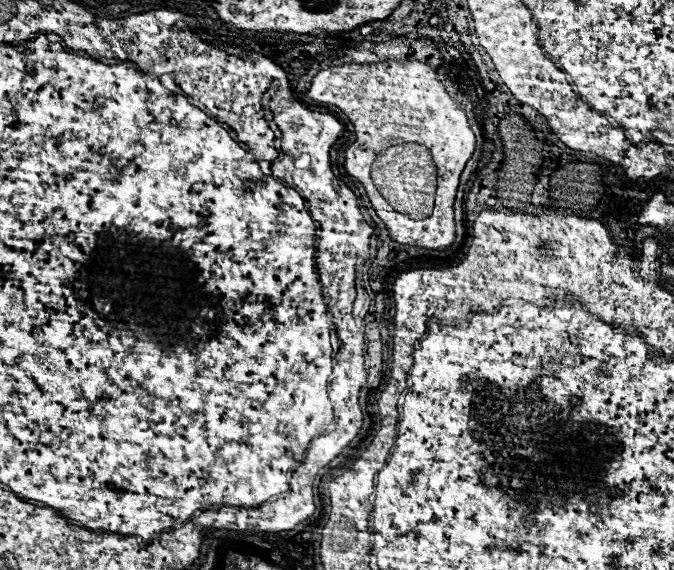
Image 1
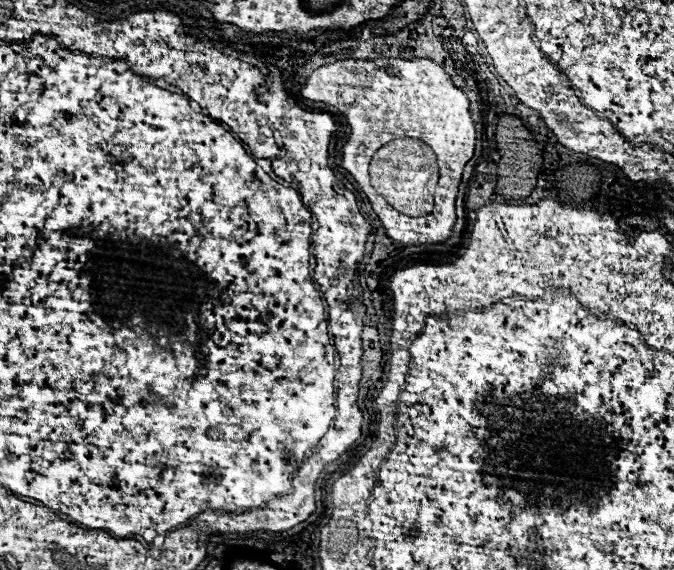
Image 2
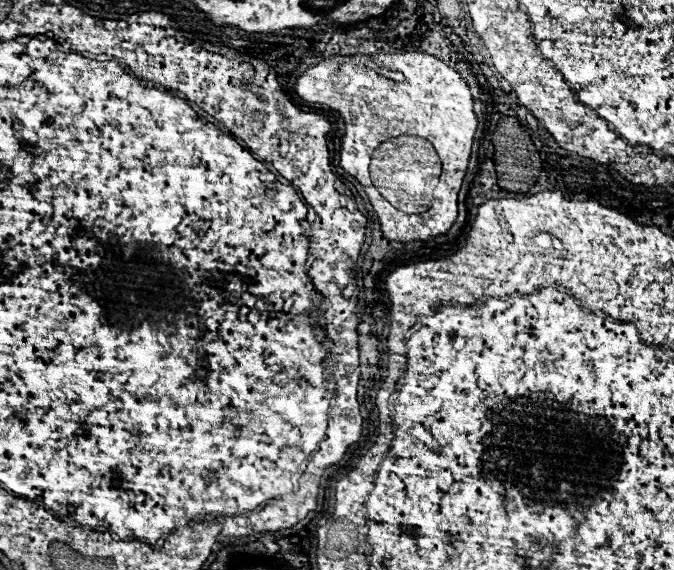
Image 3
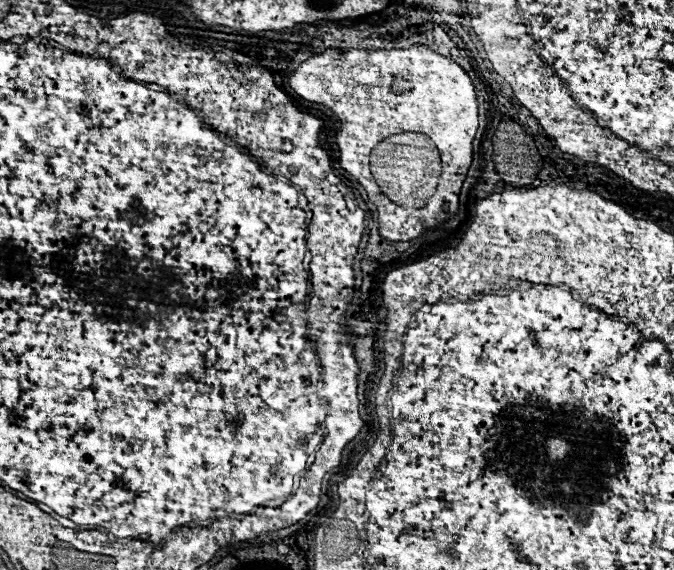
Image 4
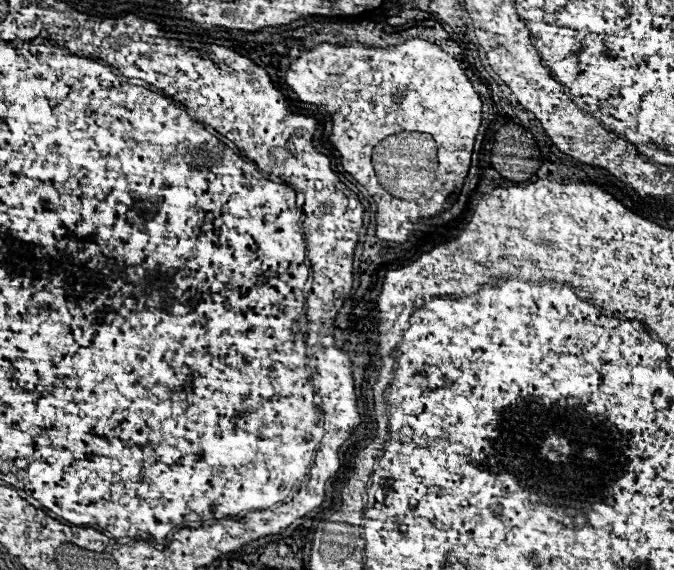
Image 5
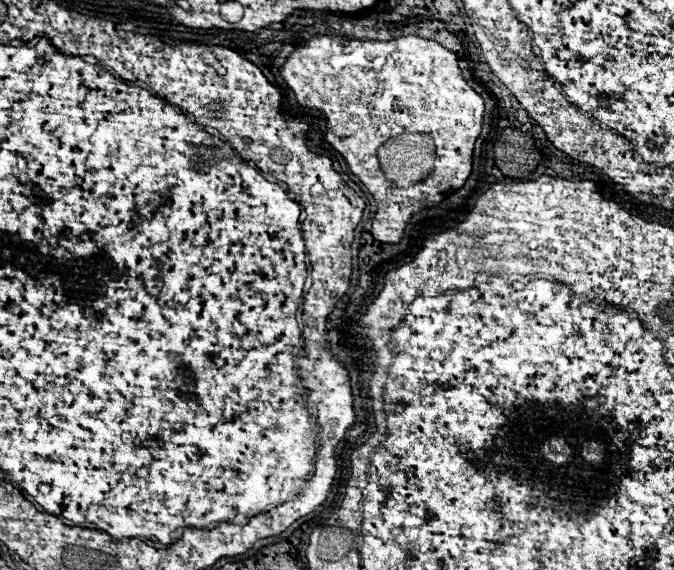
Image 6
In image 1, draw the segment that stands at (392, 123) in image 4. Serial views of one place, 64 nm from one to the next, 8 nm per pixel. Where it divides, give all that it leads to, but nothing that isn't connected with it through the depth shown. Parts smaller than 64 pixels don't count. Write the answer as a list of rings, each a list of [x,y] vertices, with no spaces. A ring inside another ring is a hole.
[[[378,62],[378,64],[344,64],[320,70],[308,96],[316,102],[326,102],[338,106],[356,128],[356,142],[346,150],[346,170],[350,176],[358,178],[368,198],[390,230],[390,238],[400,244],[410,244],[428,250],[446,250],[454,240],[454,196],[460,182],[460,174],[474,152],[474,132],[460,106],[450,94],[446,94],[436,72],[422,62]],[[404,142],[416,142],[430,150],[436,170],[438,170],[438,190],[434,212],[426,220],[410,220],[388,206],[382,194],[376,190],[370,178],[370,168],[376,156]]]

